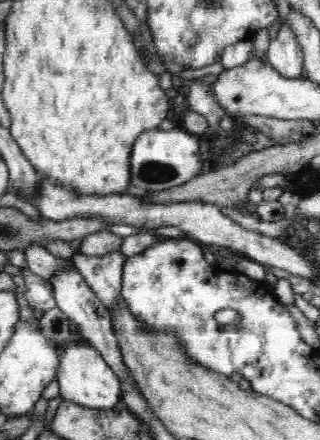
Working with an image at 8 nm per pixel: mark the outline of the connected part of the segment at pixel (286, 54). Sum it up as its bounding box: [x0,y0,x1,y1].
[265,20,304,78]

